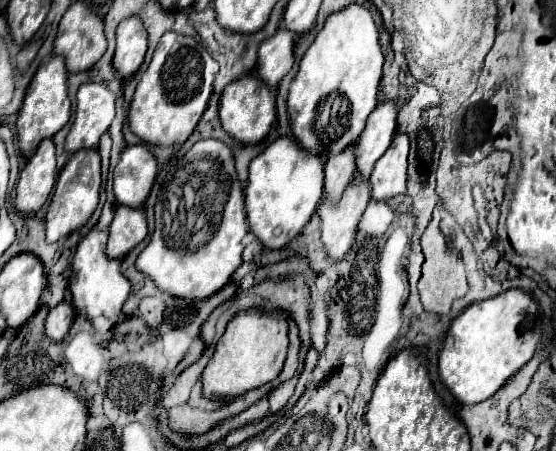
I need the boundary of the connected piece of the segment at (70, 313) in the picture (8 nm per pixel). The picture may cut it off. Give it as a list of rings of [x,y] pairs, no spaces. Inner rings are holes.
[[[66,301],[58,303],[56,307],[52,307],[48,311],[48,317],[46,317],[46,335],[48,339],[52,341],[62,341],[72,325],[72,319],[74,319],[74,307]]]

